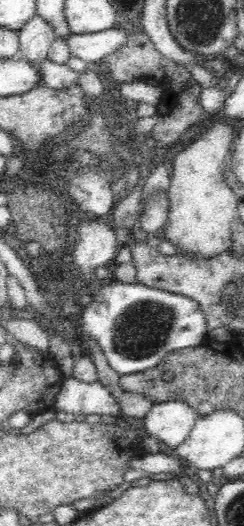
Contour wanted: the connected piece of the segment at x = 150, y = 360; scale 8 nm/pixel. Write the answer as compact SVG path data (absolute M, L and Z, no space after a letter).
M111 281L93 294L92 301L80 313L77 329L100 346L119 376L156 367L166 353L196 347L208 333L206 312L191 296L118 281Z

